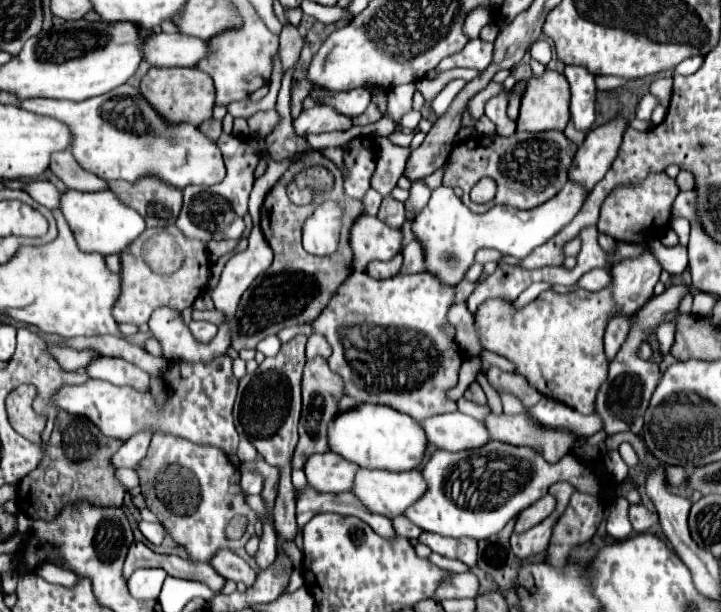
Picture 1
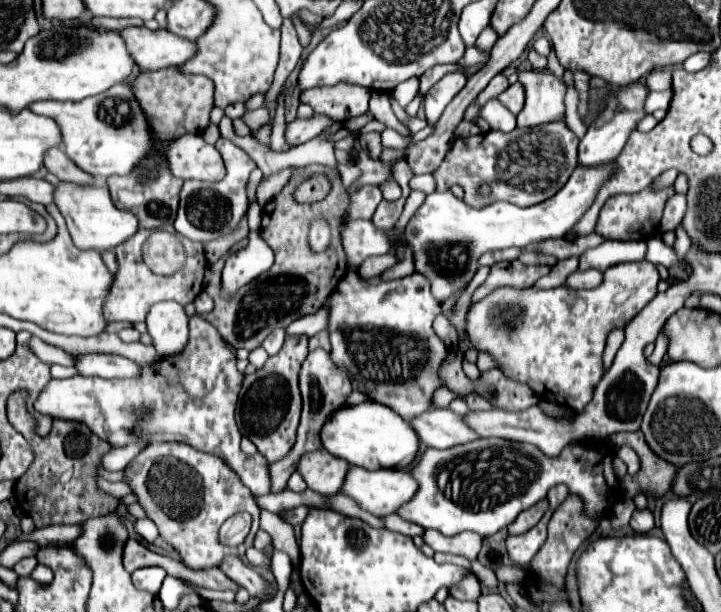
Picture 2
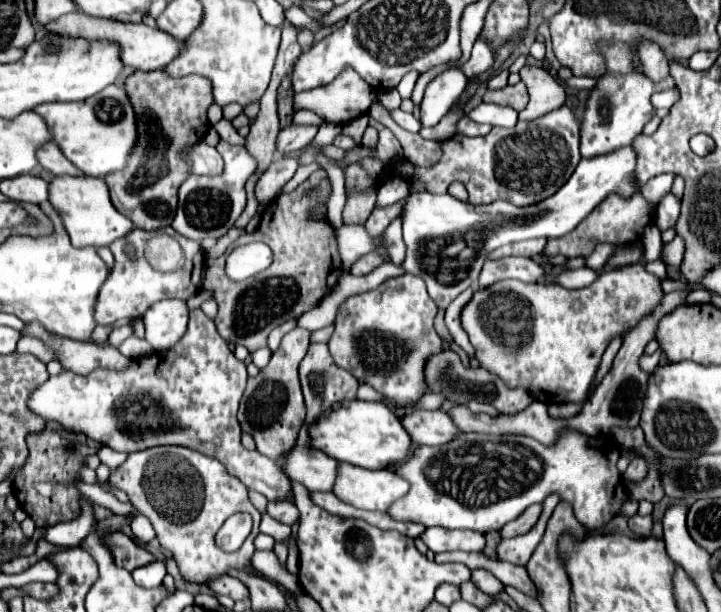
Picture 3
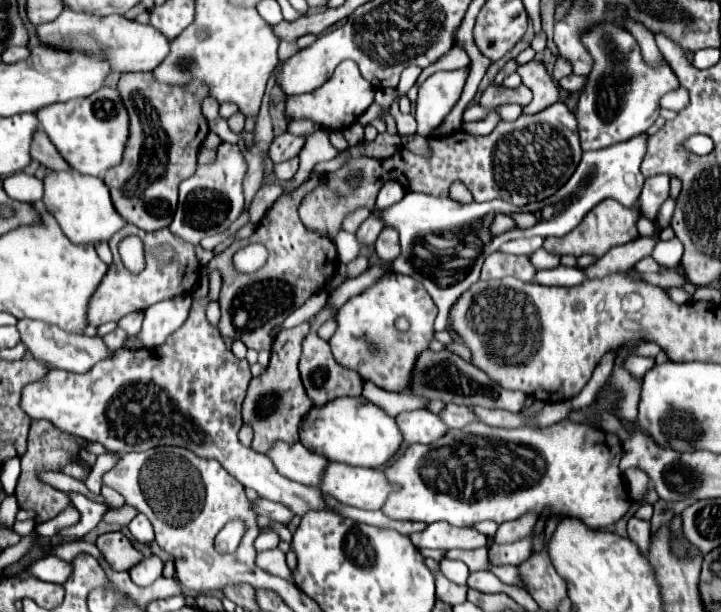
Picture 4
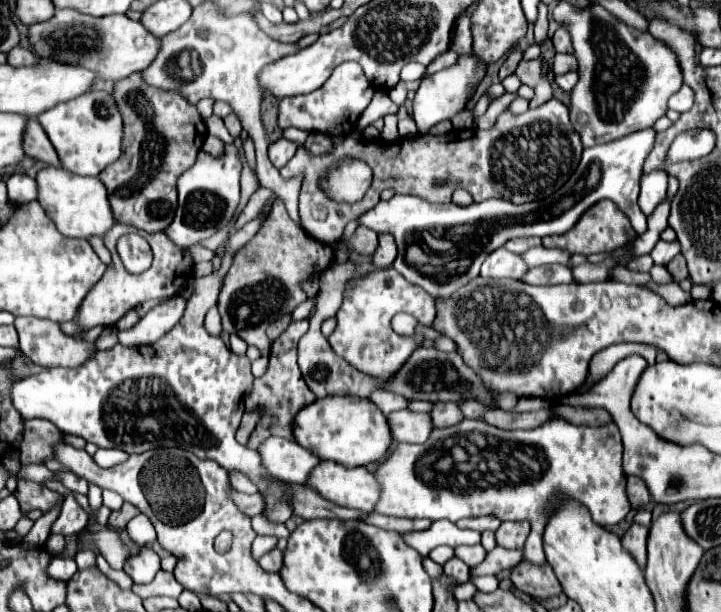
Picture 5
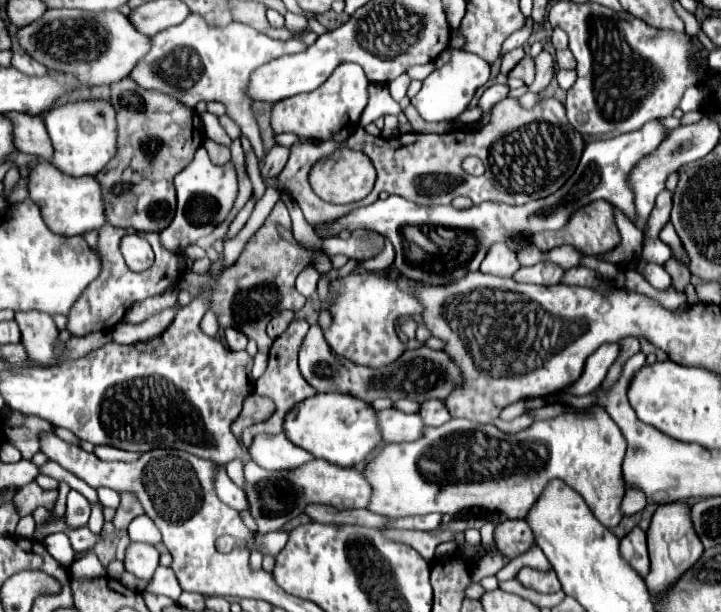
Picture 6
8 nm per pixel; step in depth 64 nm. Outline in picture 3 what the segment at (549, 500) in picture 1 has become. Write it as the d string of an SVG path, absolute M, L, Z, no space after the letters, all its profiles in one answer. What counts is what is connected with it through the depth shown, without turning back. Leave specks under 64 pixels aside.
M534 504L530 506L528 510L524 510L524 514L512 522L508 522L500 532L502 532L502 538L512 538L512 536L520 536L520 534L526 534L540 518L542 514L542 504Z

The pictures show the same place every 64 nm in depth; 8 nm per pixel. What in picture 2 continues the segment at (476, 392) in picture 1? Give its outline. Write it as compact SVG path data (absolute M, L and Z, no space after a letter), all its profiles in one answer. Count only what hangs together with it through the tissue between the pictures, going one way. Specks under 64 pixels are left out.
M468 394L466 396L466 402L472 410L490 410L490 402L484 398L484 396L478 396L478 394Z

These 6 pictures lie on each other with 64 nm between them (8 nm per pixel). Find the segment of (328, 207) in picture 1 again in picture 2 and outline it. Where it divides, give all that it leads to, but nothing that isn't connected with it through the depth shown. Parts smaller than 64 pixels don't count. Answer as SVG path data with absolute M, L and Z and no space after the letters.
M316 218L312 220L312 226L310 226L310 236L308 236L308 244L314 252L324 252L330 248L330 226L324 218Z

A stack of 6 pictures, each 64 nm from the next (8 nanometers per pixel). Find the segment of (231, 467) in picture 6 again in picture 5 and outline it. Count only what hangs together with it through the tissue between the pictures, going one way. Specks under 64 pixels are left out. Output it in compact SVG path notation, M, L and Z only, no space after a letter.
M230 472L230 480L232 480L232 484L234 484L234 488L236 488L238 492L244 492L244 494L254 494L254 492L256 492L256 488L252 488L252 486L244 480L244 476L240 476L238 472Z

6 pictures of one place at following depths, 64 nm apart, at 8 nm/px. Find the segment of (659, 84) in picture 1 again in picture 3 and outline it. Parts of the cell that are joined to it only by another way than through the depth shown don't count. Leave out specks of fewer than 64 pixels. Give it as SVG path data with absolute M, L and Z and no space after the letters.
M648 42L648 44L642 44L640 48L640 58L644 60L644 74L650 76L650 80L654 82L662 82L670 70L668 70L668 62L664 60L664 54L660 52L660 48L656 48L656 44Z

